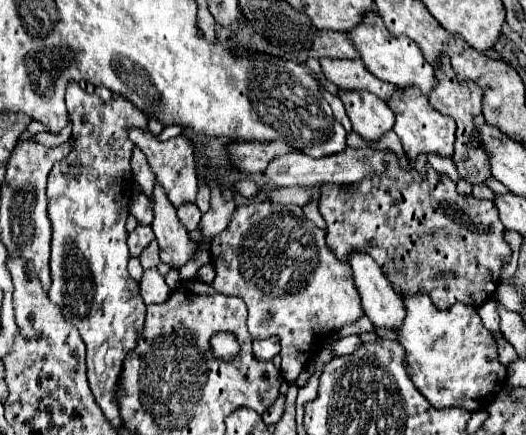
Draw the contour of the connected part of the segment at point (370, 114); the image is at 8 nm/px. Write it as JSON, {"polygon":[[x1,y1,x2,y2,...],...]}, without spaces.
{"polygon":[[340,90,338,96,350,116,354,130,362,138,376,142,384,132,392,130,394,112,388,108,386,102,380,102,380,98,376,98,374,94]]}

